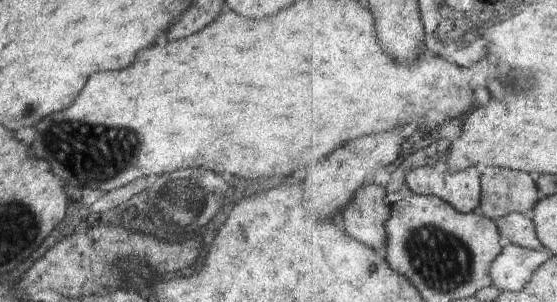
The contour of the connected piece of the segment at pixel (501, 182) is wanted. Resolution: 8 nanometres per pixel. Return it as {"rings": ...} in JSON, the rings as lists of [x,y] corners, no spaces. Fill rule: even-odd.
{"rings":[[[487,167],[481,179],[483,197],[479,210],[493,221],[512,213],[533,214],[541,202],[539,186],[526,172]]]}

